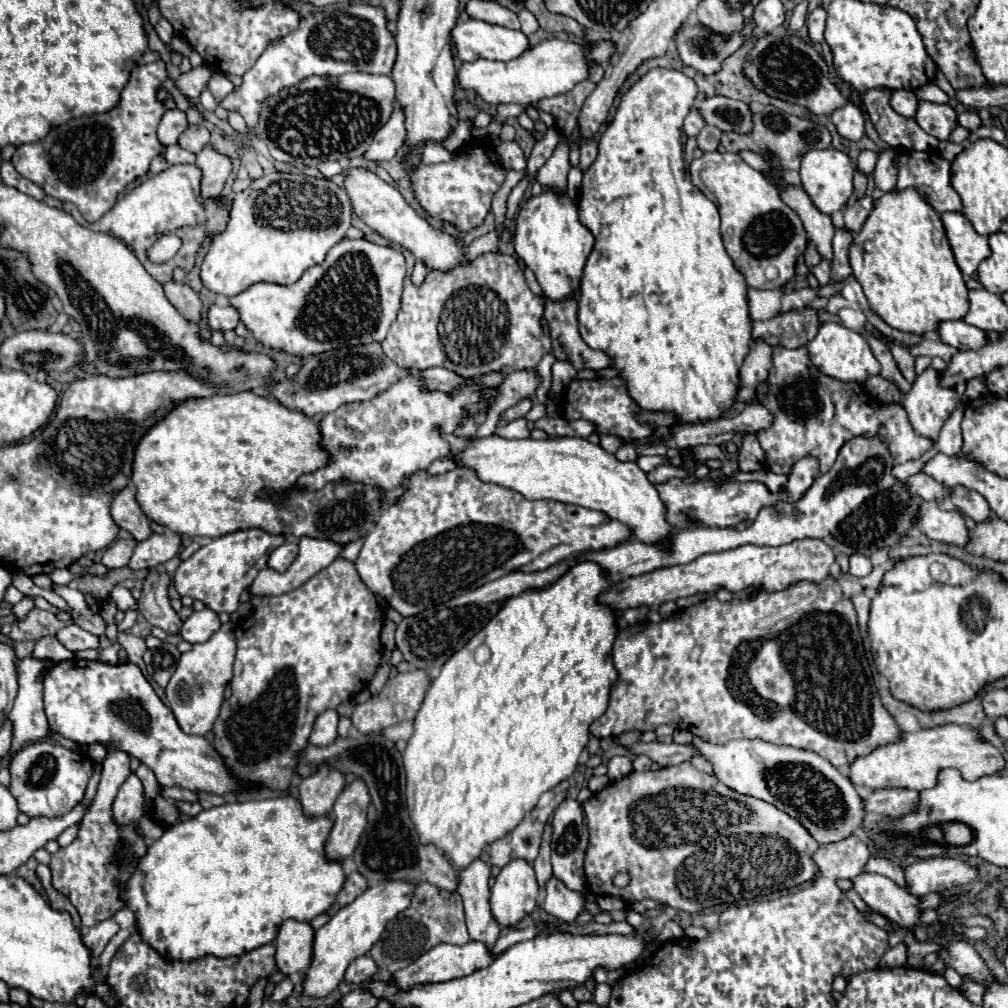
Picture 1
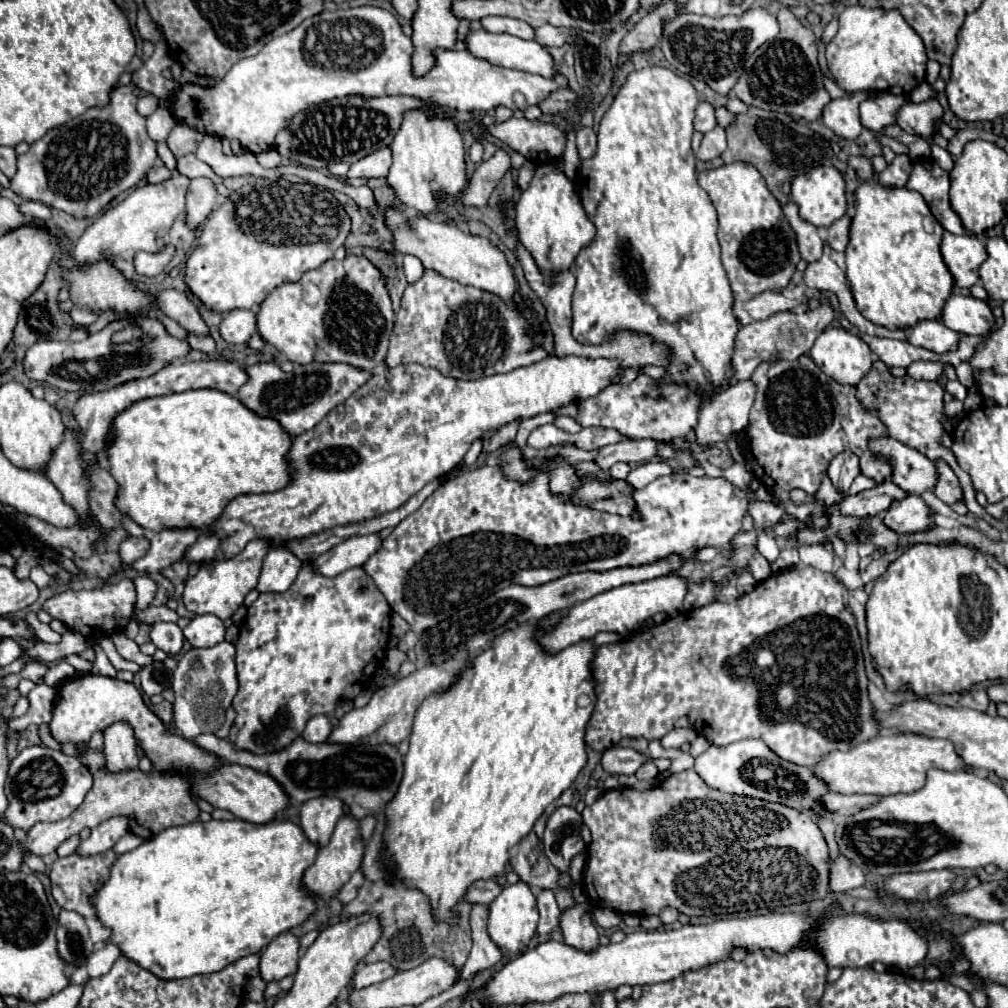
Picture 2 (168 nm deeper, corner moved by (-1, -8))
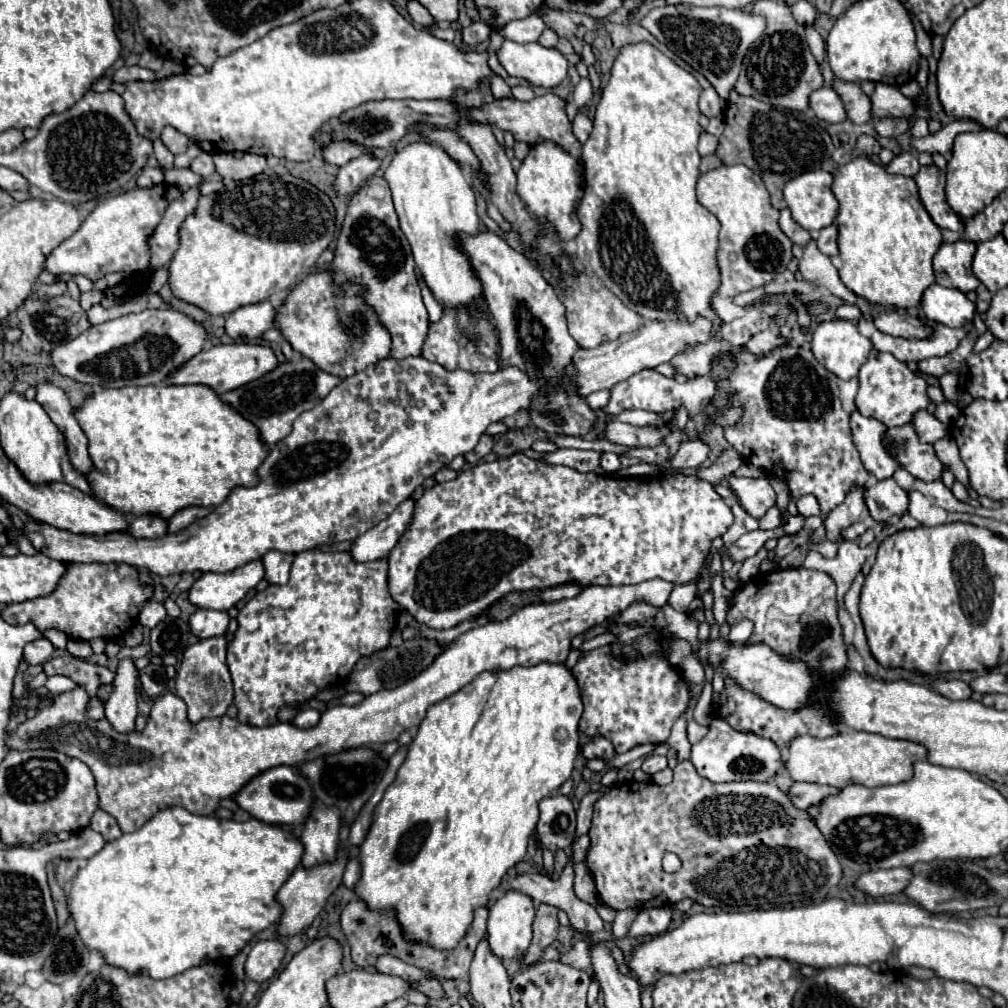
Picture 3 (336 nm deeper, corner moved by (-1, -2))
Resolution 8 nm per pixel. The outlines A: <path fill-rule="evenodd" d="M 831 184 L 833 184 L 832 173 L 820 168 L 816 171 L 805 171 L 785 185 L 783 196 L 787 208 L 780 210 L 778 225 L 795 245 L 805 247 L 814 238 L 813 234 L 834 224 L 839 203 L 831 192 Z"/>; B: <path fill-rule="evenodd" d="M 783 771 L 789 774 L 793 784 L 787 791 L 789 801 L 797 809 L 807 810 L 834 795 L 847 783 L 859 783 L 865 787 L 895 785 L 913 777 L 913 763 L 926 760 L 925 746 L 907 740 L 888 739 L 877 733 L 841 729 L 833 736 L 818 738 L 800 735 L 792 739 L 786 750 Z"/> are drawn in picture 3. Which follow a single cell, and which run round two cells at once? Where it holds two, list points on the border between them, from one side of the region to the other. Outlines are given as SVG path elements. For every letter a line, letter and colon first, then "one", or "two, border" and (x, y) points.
A: two, border (788, 207), (792, 218), (813, 233)
B: two, border (794, 782), (823, 783), (838, 789)

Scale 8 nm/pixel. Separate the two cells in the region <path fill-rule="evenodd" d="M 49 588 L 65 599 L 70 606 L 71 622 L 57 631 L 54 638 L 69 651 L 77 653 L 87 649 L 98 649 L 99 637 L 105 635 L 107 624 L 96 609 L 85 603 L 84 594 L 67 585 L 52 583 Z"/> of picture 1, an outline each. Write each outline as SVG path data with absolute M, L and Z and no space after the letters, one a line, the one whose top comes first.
M52 582L49 585L49 588L68 603L71 610L72 622L83 627L88 633L96 635L98 638L105 635L107 629L106 622L102 619L96 609L90 608L87 603L85 603L84 594L77 591L77 589L72 589L70 586L57 585Z
M68 622L64 628L57 631L54 638L62 643L69 651L77 653L78 651L87 649L98 649L99 638L92 633L84 630L83 627L76 625L74 622Z

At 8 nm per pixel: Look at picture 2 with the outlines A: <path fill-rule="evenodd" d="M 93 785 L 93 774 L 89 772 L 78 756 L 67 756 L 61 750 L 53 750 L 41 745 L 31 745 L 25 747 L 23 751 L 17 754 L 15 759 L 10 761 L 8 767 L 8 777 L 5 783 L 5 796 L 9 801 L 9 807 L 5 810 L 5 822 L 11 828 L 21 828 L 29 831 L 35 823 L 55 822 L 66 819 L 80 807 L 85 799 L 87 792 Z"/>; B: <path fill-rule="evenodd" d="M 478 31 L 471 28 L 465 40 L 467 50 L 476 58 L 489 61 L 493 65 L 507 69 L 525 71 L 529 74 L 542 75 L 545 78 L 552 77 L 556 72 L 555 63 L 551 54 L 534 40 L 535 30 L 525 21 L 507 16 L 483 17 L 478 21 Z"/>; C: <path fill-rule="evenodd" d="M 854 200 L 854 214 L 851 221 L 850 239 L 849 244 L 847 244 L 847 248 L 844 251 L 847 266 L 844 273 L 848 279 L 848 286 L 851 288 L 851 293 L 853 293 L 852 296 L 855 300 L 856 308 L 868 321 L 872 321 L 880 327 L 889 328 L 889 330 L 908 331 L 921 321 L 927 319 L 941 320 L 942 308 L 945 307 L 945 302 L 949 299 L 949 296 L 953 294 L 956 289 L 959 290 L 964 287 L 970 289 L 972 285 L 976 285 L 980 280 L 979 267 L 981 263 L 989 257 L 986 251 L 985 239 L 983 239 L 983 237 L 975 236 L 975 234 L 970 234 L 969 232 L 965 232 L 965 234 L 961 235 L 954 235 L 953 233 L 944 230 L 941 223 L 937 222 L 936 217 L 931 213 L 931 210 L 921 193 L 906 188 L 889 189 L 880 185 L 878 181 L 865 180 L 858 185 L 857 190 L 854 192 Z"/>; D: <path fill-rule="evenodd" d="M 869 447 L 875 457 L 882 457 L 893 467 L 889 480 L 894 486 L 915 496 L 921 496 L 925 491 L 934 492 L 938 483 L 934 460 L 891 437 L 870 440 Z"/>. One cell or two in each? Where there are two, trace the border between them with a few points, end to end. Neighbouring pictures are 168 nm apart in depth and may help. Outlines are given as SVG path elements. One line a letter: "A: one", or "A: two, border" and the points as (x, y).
A: one
B: two, border (479, 27), (481, 26), (490, 32), (504, 32), (520, 38), (533, 40)
C: two, border (944, 230), (939, 246), (940, 254), (952, 276), (955, 289)
D: one

